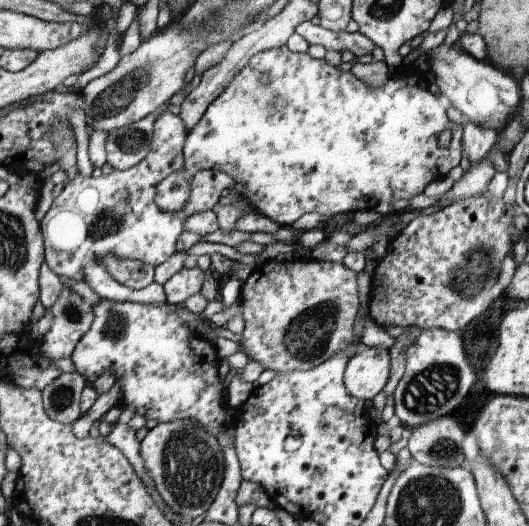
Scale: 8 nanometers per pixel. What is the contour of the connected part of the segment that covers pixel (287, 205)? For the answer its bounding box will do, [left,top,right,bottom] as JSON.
[156,45,462,227]

